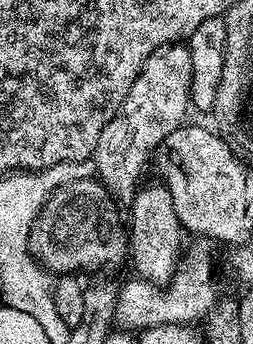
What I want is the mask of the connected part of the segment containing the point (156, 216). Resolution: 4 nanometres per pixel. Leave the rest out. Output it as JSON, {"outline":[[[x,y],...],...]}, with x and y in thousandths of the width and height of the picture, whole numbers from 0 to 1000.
{"outline":[[[561,538],[526,576],[526,602],[510,610],[502,738],[514,753],[526,747],[526,773],[557,794],[545,799],[569,817],[609,820],[617,831],[648,831],[680,820],[684,794],[700,785],[700,765],[723,735],[723,712],[715,715],[723,660],[692,593],[676,581],[664,541],[617,538]]]}

